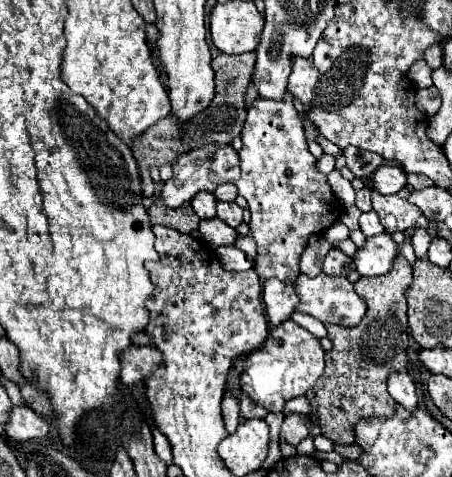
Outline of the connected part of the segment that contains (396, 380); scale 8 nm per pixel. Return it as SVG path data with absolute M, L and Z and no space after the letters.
M402 372L402 374L390 376L388 392L390 392L390 396L392 396L400 406L404 406L408 412L414 412L414 410L418 408L416 386L414 386L414 382L410 380L408 374Z

